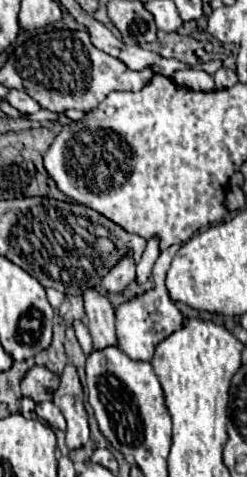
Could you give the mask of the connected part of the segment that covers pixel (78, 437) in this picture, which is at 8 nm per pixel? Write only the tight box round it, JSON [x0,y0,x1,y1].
[53,364,89,448]

